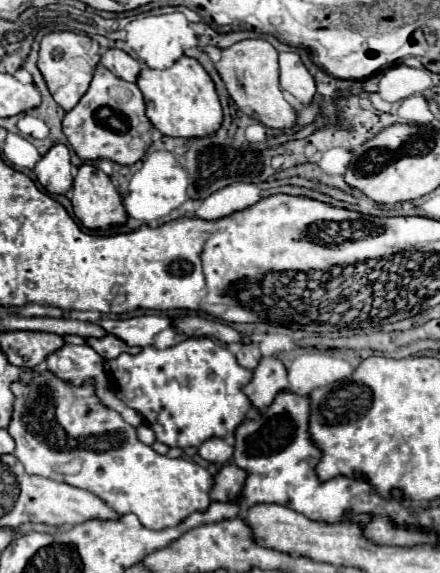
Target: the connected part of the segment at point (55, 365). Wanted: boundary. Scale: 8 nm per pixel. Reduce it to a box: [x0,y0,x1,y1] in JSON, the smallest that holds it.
[47,343,143,427]

